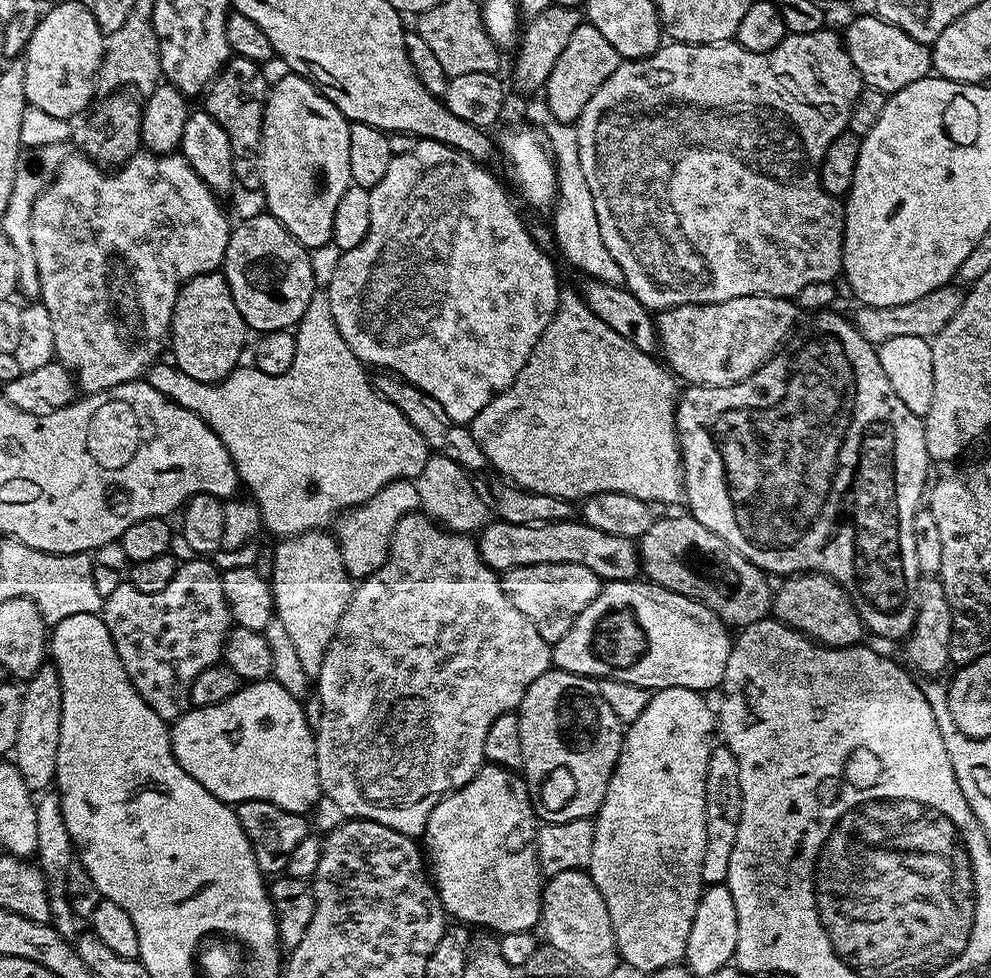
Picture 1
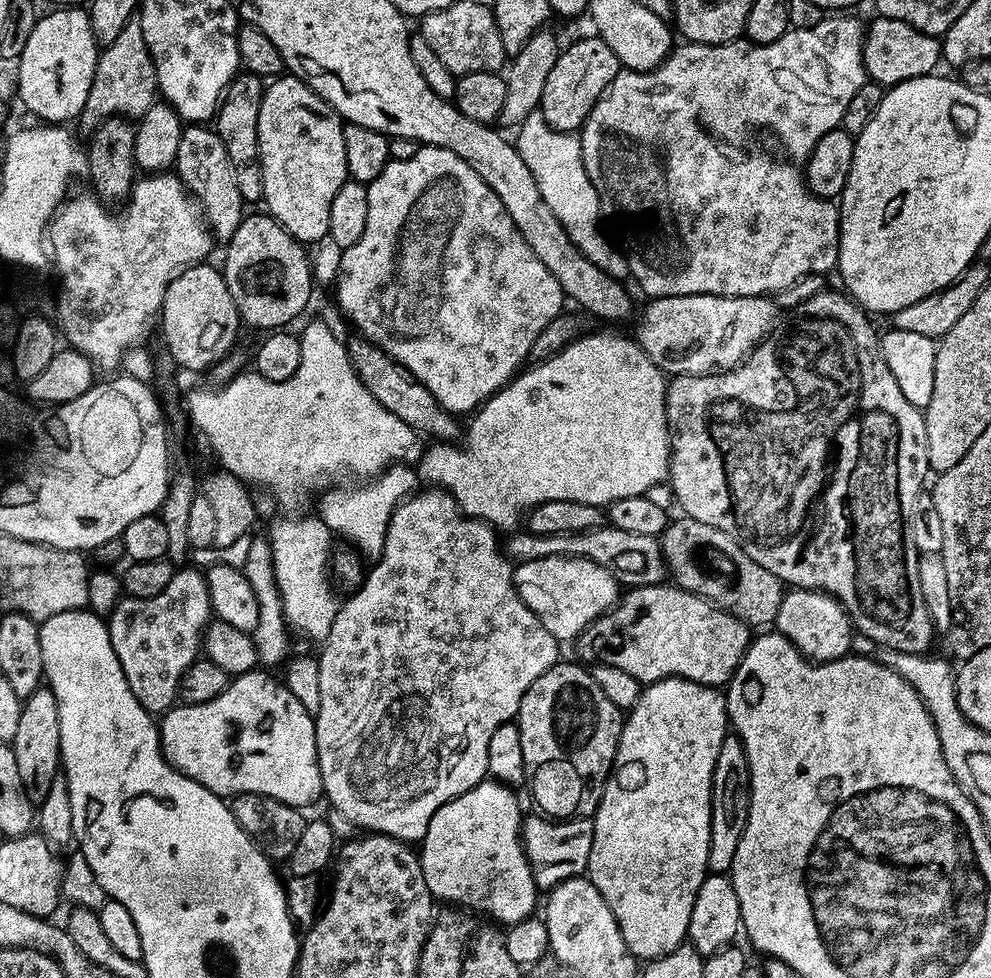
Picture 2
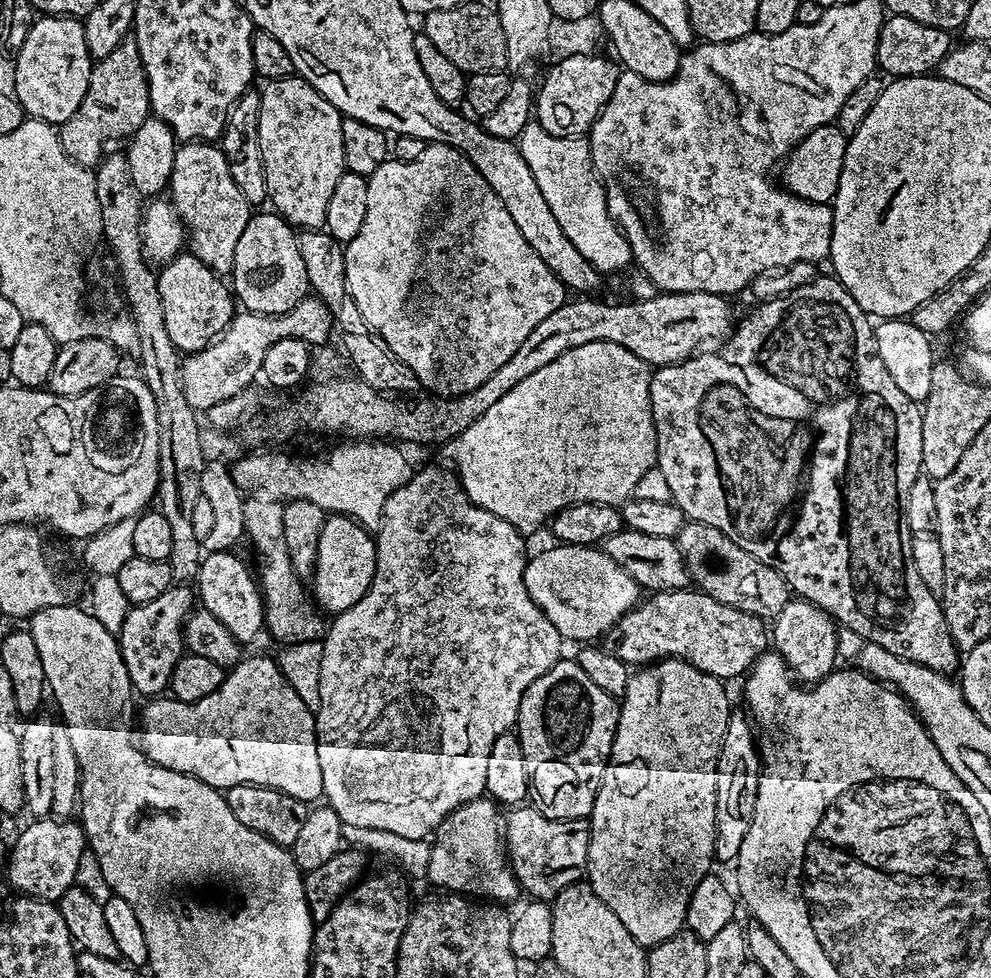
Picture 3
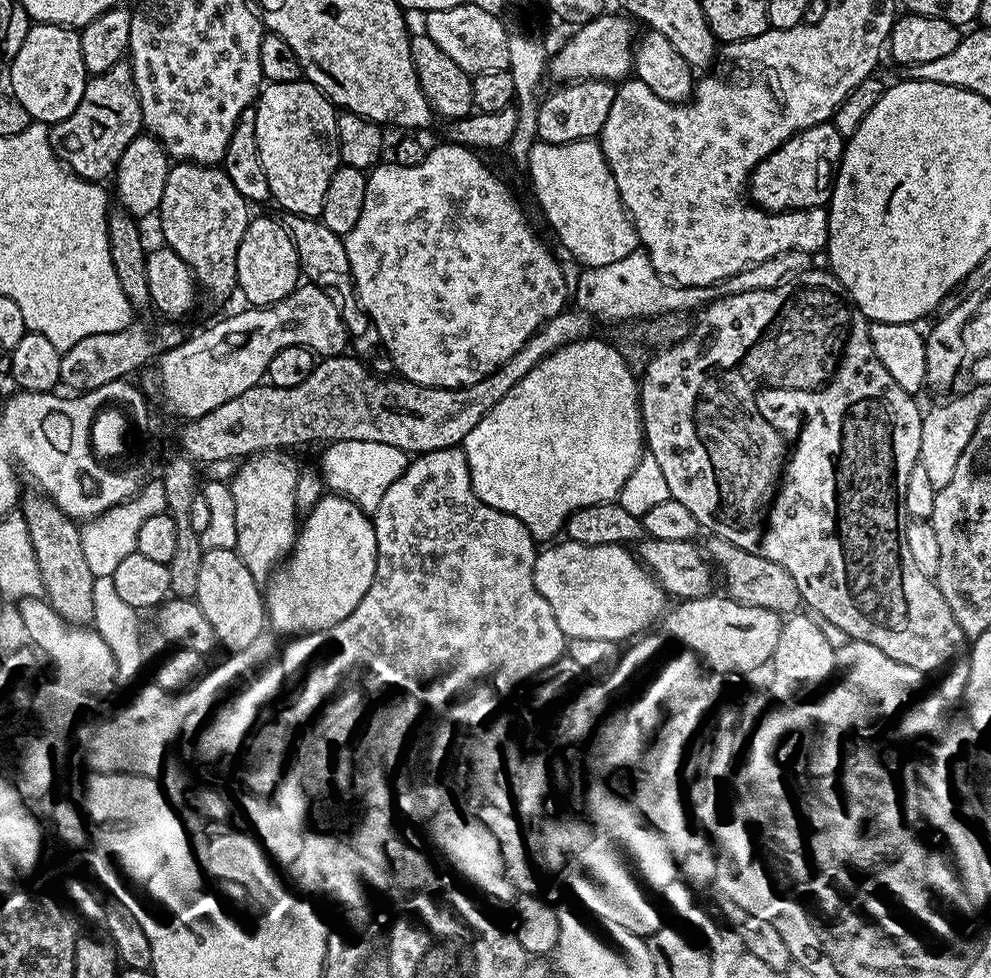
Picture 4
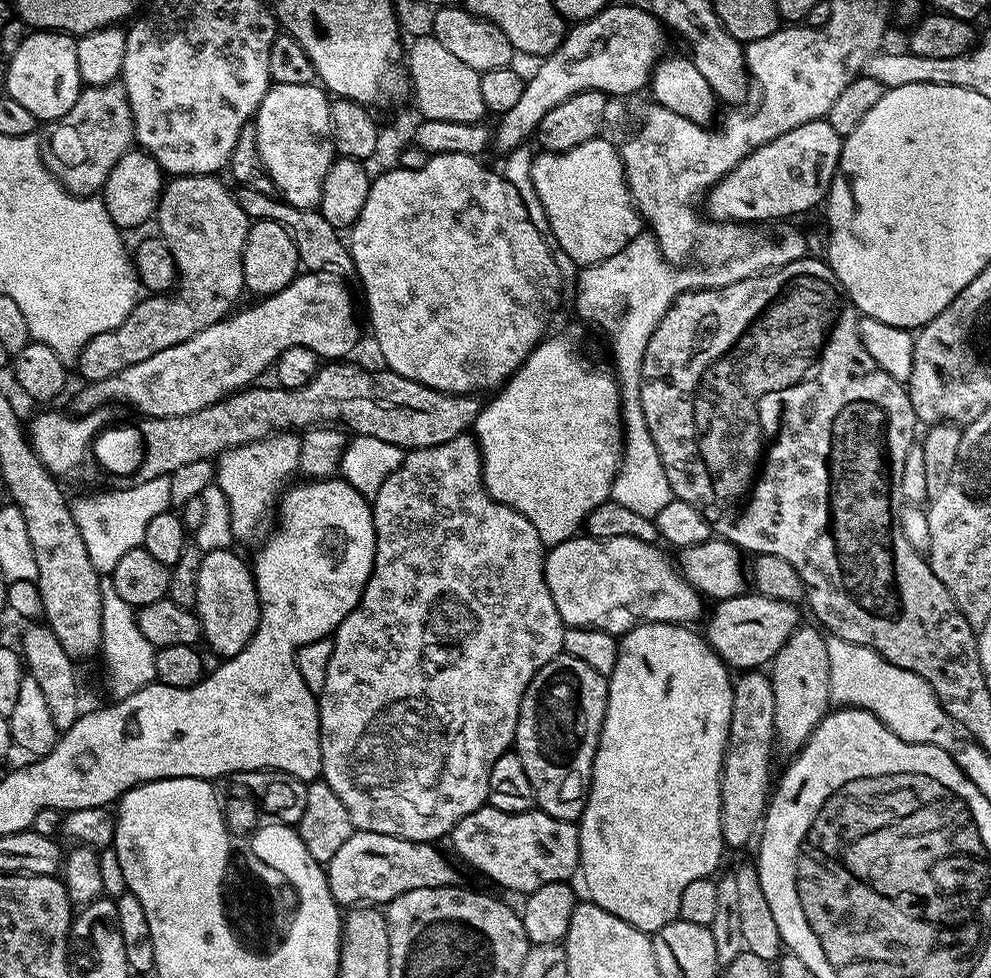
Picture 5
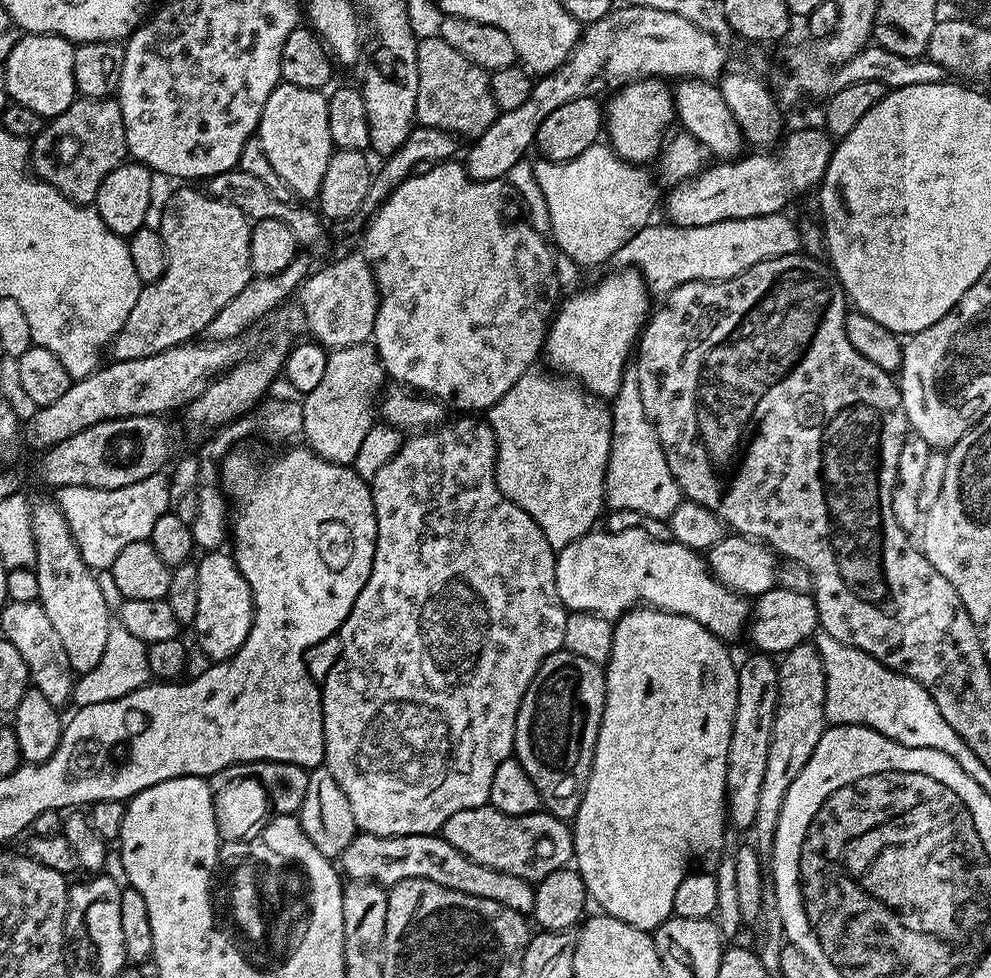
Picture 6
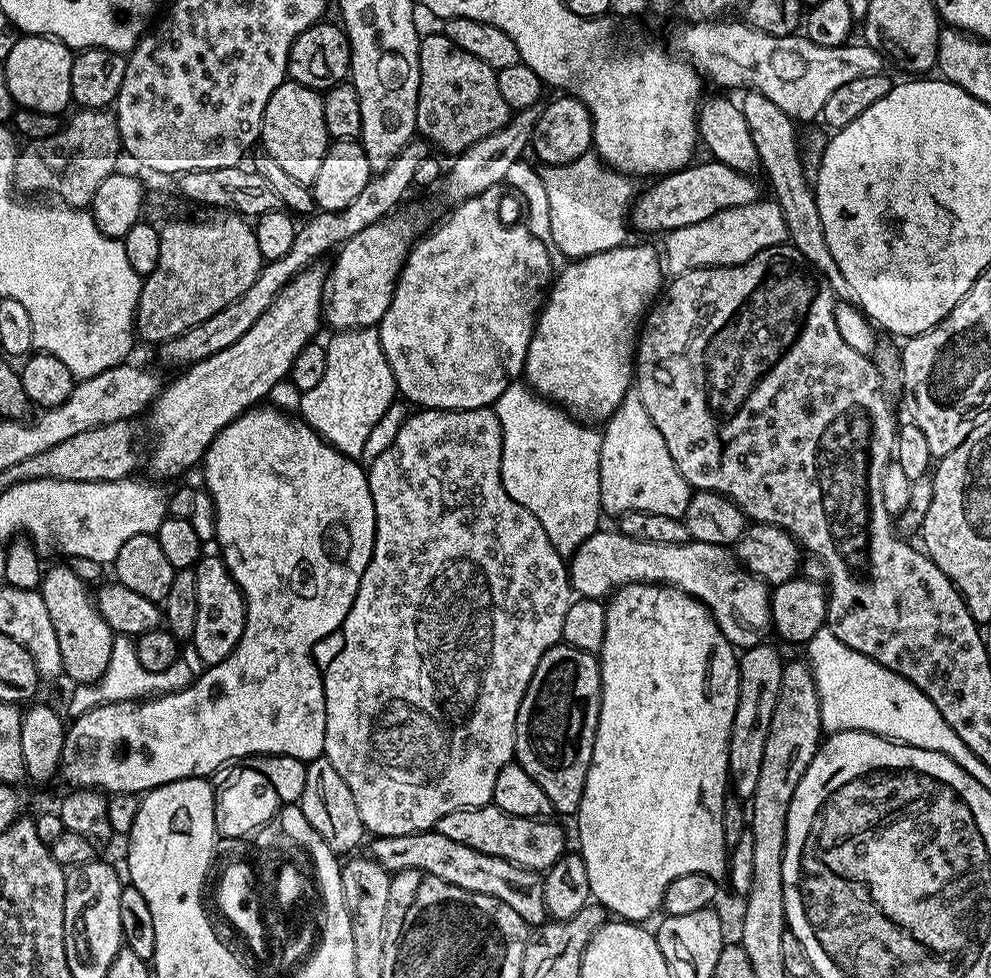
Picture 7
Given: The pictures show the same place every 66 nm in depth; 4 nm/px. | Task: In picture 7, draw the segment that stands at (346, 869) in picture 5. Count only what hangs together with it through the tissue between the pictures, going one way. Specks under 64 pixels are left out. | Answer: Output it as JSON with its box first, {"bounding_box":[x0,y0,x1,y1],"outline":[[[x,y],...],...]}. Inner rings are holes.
{"bounding_box":[371,830,549,926],"outline":[[[435,830],[401,836],[377,836],[371,842],[372,859],[388,872],[395,874],[402,870],[422,870],[450,882],[450,886],[462,886],[462,890],[474,890],[474,894],[490,894],[490,898],[506,902],[506,906],[510,906],[510,910],[516,911],[530,926],[539,926],[549,919],[543,900],[544,877],[541,873],[514,866],[514,862],[506,862],[506,858],[494,858],[470,846],[462,846]]]}

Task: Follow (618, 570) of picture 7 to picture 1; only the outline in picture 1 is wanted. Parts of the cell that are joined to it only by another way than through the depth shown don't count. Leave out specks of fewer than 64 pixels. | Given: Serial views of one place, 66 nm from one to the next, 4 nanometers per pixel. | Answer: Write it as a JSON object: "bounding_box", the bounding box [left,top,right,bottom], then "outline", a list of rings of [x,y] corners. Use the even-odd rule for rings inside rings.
{"bounding_box":[502,564,602,642],"outline":[[[543,564],[542,566],[522,566],[521,568],[511,568],[503,573],[502,583],[504,592],[538,626],[538,634],[550,642],[562,638],[566,630],[570,630],[572,620],[600,592],[602,581],[596,577],[594,570],[586,570],[586,566],[574,566],[573,564]]]}

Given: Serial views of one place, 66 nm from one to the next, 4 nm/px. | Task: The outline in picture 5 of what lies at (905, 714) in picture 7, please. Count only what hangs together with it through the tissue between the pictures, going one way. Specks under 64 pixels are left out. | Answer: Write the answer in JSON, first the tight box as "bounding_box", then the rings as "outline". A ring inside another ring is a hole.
{"bounding_box":[826,635,949,746],"outline":[[[829,635],[826,654],[830,658],[831,703],[845,708],[859,708],[874,714],[894,735],[911,744],[941,746],[940,724],[949,723],[932,688],[918,674],[886,662],[874,650]]]}

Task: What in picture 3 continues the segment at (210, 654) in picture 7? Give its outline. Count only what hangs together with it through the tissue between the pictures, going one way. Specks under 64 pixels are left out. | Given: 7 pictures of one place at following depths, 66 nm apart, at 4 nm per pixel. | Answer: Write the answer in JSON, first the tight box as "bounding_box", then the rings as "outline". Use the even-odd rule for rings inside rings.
{"bounding_box":[194,551,265,646],"outline":[[[235,551],[207,553],[200,561],[194,584],[203,608],[210,610],[210,614],[214,614],[214,618],[218,618],[218,622],[222,622],[222,626],[226,626],[226,630],[230,630],[230,634],[234,634],[241,645],[248,646],[251,645],[254,634],[265,628],[264,599],[257,577],[249,565],[247,568],[236,555]]]}

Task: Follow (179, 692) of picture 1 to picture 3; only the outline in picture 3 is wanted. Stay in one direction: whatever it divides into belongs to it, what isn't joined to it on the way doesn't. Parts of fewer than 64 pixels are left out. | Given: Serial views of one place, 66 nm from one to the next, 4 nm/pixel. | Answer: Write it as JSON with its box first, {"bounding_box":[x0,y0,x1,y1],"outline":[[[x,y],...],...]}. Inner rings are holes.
{"bounding_box":[118,586,194,698],"outline":[[[173,586],[166,594],[158,594],[151,602],[129,607],[118,633],[122,662],[126,662],[126,674],[133,689],[144,698],[156,698],[168,692],[170,674],[181,656],[185,655],[184,621],[194,607],[194,592],[188,586]]]}

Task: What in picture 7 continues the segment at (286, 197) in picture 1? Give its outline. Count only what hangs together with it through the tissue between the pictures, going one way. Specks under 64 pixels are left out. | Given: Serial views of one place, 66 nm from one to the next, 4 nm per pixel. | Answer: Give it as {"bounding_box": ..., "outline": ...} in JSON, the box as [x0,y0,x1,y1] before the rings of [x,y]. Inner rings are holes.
{"bounding_box":[260,82,330,186],"outline":[[[291,82],[278,86],[278,90],[270,94],[270,102],[266,102],[260,131],[263,151],[274,158],[274,162],[278,162],[278,166],[282,166],[282,170],[294,178],[294,182],[311,186],[318,178],[322,158],[328,153],[330,137],[326,130],[326,118],[322,118],[323,105],[323,95],[317,89]]]}

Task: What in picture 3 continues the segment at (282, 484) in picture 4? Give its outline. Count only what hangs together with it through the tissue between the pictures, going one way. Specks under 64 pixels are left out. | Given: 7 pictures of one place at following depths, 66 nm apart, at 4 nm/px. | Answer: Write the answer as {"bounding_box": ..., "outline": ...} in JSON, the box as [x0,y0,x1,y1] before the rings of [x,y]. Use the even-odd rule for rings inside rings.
{"bounding_box":[244,497,328,647],"outline":[[[247,497],[244,501],[245,535],[252,542],[256,552],[254,570],[264,599],[265,627],[273,641],[281,647],[323,641],[328,632],[325,615],[309,600],[305,587],[300,584],[301,577],[294,571],[283,538],[283,505],[279,502],[266,502],[265,499]],[[305,592],[305,594],[304,594]],[[308,600],[309,602],[308,602]],[[325,619],[325,620],[324,620]]]}

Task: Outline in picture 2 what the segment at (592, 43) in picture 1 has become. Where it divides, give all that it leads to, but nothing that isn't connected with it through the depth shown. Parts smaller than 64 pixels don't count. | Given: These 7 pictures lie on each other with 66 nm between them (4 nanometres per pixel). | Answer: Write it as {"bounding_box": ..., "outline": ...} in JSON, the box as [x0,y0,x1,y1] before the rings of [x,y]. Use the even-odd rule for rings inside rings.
{"bounding_box":[539,35,622,133],"outline":[[[599,35],[584,36],[581,40],[576,40],[572,45],[565,47],[560,53],[560,57],[554,62],[554,70],[550,70],[550,75],[546,78],[546,87],[542,90],[539,112],[544,116],[544,121],[554,130],[559,132],[579,133],[583,128],[590,110],[602,98],[602,94],[614,82],[614,78],[622,71],[622,65],[618,54],[606,46],[606,42],[600,39]]]}

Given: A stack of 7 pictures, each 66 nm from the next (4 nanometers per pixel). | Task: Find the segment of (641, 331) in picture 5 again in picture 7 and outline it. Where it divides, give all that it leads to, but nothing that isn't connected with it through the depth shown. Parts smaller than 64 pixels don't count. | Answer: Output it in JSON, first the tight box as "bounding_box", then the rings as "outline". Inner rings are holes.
{"bounding_box":[600,198,789,518],"outline":[[[758,198],[755,203],[746,206],[734,206],[730,210],[720,210],[718,214],[710,214],[703,222],[694,222],[694,226],[682,226],[678,230],[667,233],[663,237],[662,264],[669,268],[672,276],[680,276],[691,268],[725,268],[746,262],[754,258],[762,250],[770,250],[770,246],[789,243],[786,230],[786,218],[782,218],[782,210],[776,205],[775,199]],[[630,390],[626,394],[624,401],[618,406],[618,410],[614,410],[614,414],[609,416],[602,428],[602,439],[600,441],[600,508],[603,515],[619,518],[628,512],[649,512],[650,514],[666,514],[677,518],[683,517],[686,506],[689,505],[692,489],[689,484],[682,478],[682,474],[678,474],[677,468],[674,466],[674,458],[670,458],[670,450],[666,450],[666,438],[662,438],[662,434],[658,434],[658,426],[654,426],[654,422],[650,418],[650,414],[646,414],[646,410],[640,401],[640,395],[635,390]]]}

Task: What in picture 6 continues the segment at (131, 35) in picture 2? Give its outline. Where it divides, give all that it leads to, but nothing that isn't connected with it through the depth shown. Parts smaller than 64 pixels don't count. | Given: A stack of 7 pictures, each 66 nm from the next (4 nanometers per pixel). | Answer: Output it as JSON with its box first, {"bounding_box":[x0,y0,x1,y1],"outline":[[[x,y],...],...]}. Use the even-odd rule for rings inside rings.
{"bounding_box":[30,98,128,205],"outline":[[[77,98],[61,116],[49,119],[30,144],[30,168],[40,180],[58,189],[75,204],[91,205],[98,186],[128,156],[126,126],[122,122],[120,101]]]}

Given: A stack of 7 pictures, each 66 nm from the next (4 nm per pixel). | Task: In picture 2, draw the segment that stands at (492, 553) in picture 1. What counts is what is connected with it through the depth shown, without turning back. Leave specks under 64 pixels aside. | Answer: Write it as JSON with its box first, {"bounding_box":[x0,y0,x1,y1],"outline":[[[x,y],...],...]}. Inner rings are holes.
{"bounding_box":[506,526,668,588],"outline":[[[601,526],[593,532],[563,532],[553,536],[539,536],[527,530],[516,530],[506,540],[506,552],[513,561],[537,560],[551,556],[577,556],[590,562],[598,562],[616,579],[617,584],[628,588],[641,588],[651,584],[665,583],[668,564],[660,549],[657,537],[646,534],[630,534],[611,526]]]}

